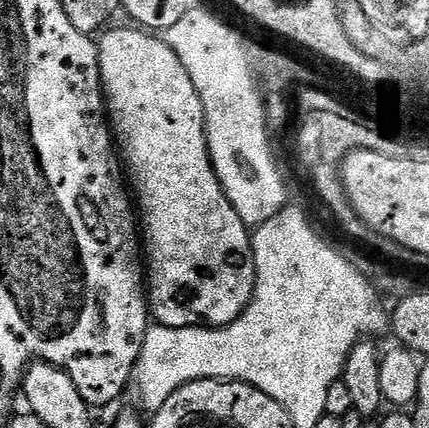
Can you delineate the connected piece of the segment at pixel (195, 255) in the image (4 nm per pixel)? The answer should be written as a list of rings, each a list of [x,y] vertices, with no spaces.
[[[108,27],[98,37],[97,43],[105,112],[113,129],[113,139],[130,191],[137,201],[137,216],[141,221],[141,240],[145,245],[145,280],[149,285],[149,312],[166,328],[223,328],[247,309],[255,293],[252,233],[247,224],[241,222],[237,210],[233,210],[213,170],[207,149],[201,98],[197,98],[197,90],[193,90],[189,74],[185,74],[181,58],[173,54],[166,39],[142,27],[130,27]]]

